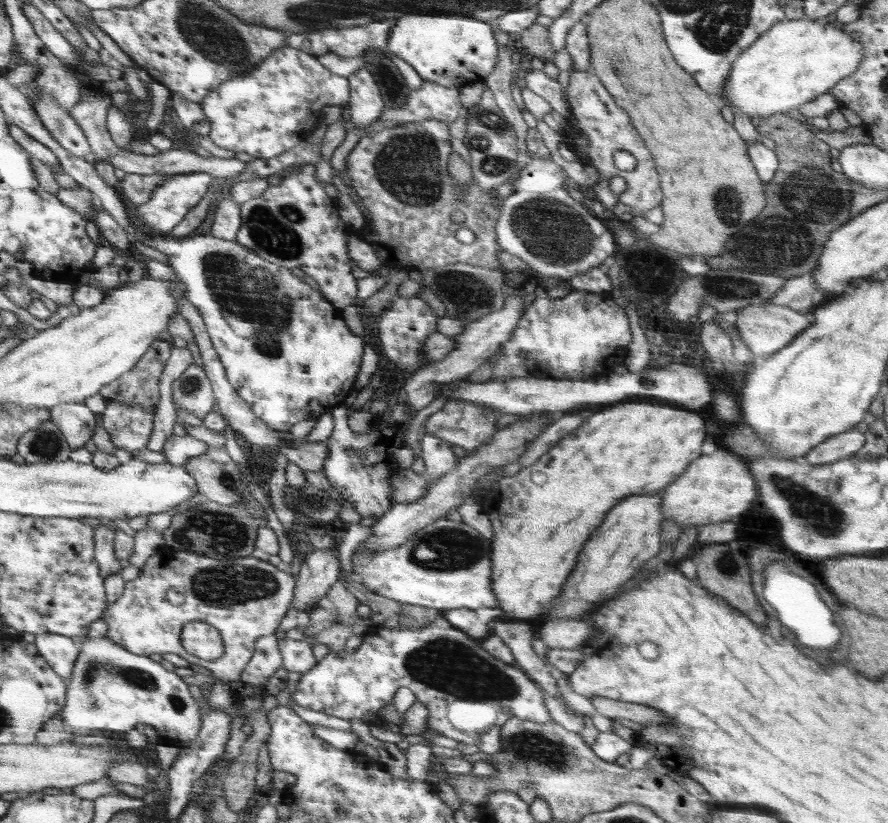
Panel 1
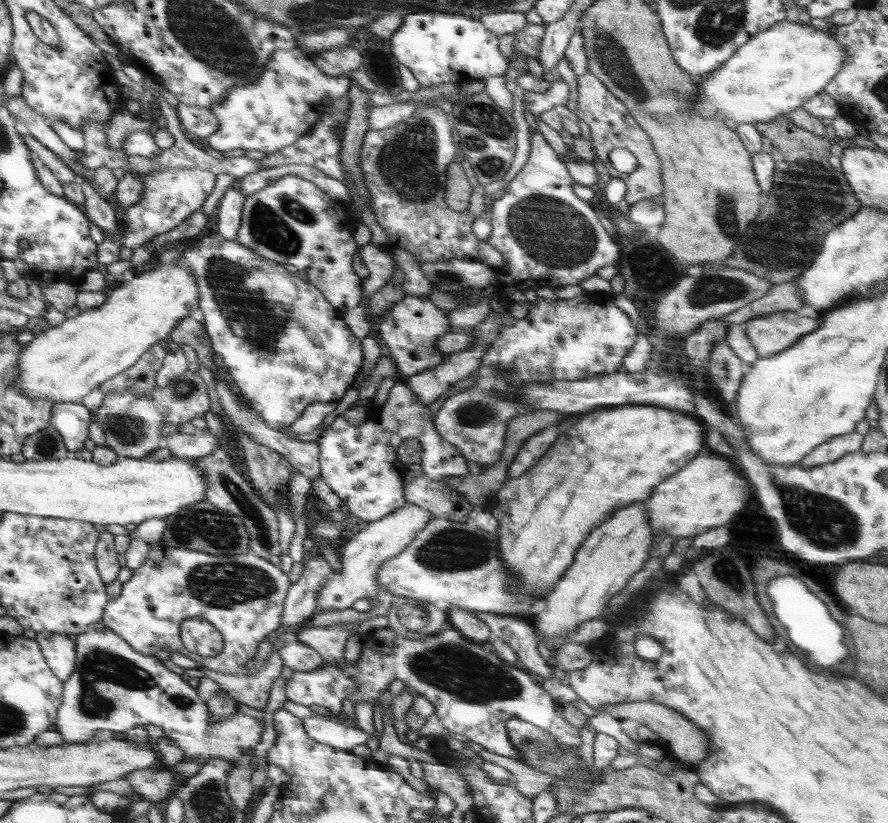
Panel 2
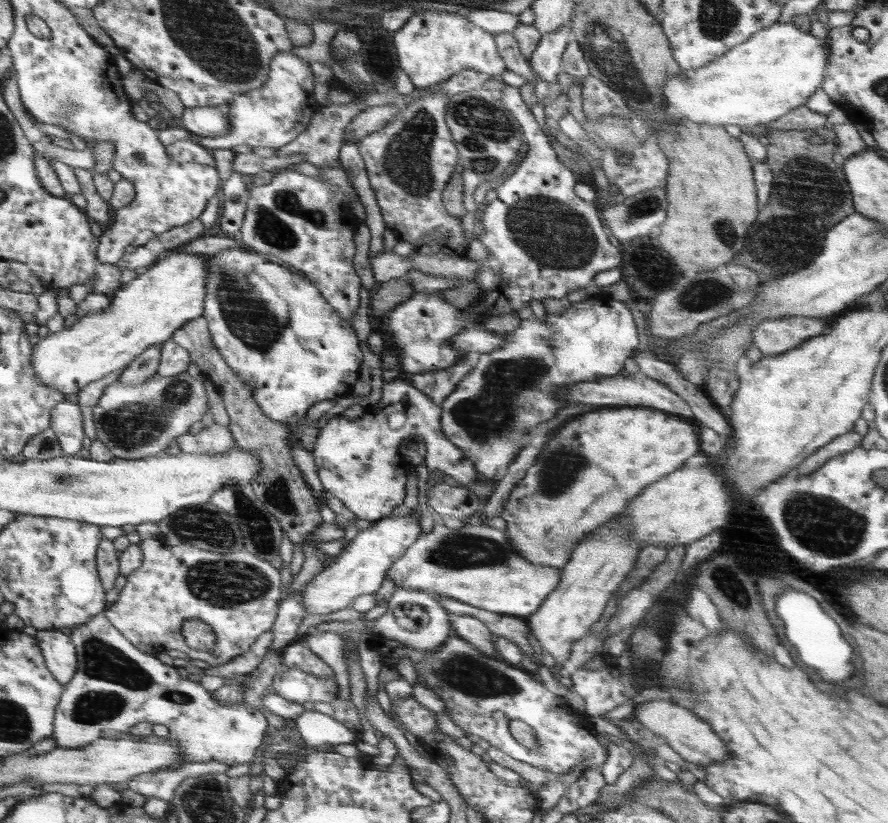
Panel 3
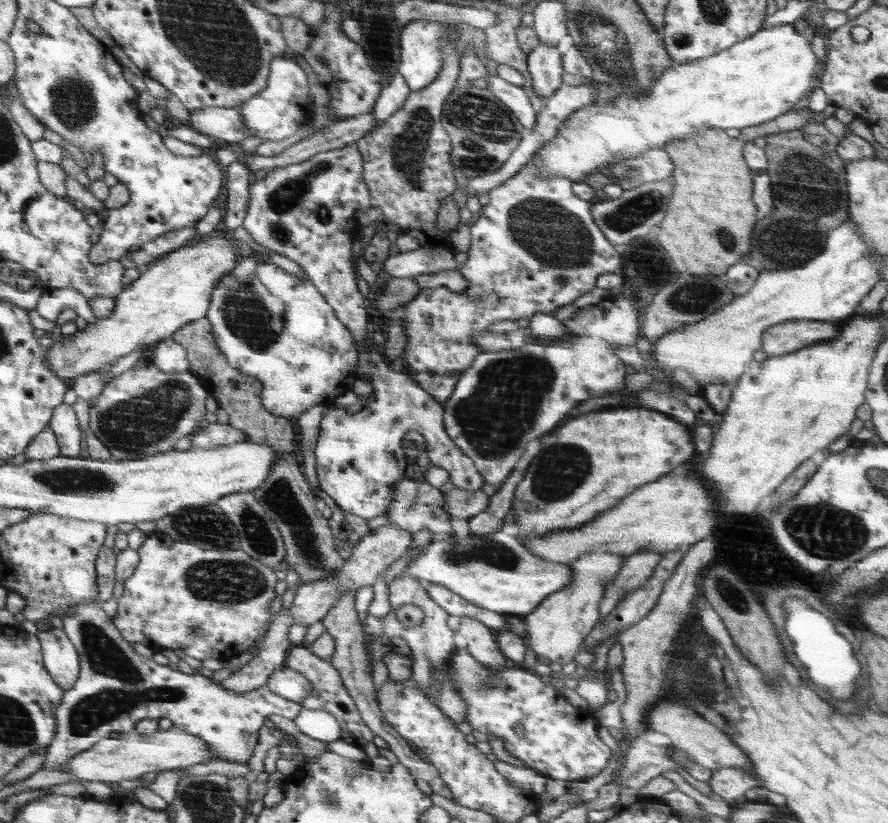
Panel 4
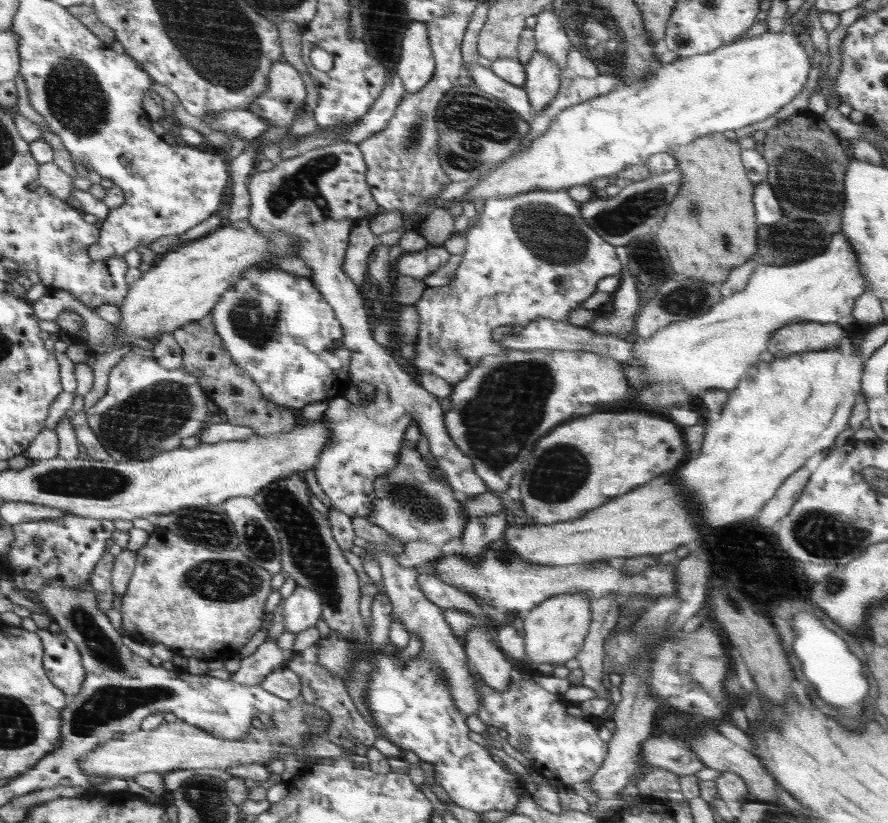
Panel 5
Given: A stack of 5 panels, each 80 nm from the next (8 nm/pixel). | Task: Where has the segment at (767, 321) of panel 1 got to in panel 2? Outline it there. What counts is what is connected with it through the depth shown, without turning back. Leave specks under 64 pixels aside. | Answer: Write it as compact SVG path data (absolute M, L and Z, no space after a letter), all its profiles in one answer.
M776 311L742 324L758 356L772 356L792 346L799 338L820 326L816 318L796 311Z

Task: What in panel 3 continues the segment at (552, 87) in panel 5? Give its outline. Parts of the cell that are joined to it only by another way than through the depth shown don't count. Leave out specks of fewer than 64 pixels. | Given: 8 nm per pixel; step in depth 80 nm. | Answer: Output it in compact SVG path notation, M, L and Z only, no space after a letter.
M571 20L564 23L557 31L541 35L536 50L529 57L532 68L536 74L547 82L549 86L558 84L556 75L562 72L562 57L569 43L568 37L573 30Z

